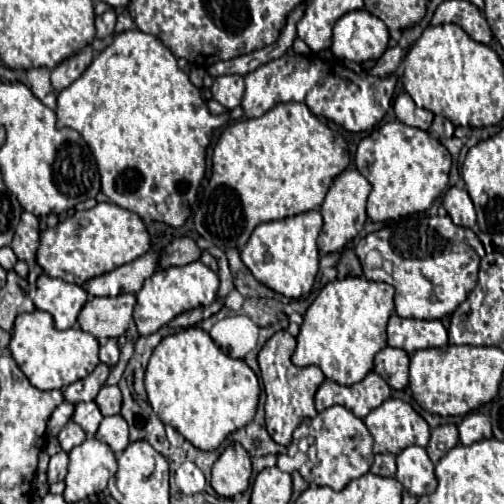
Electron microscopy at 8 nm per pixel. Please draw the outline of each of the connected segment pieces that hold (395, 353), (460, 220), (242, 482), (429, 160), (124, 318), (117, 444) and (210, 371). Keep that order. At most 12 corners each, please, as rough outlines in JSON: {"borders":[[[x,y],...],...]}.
{"borders":[[[383,348],[375,368],[395,390],[409,382],[409,356],[401,348]],[[449,188],[443,198],[453,224],[475,226],[475,208],[465,190]],[[231,444],[213,466],[211,486],[231,498],[249,488],[251,458]],[[395,120],[359,142],[367,216],[431,208],[451,154]],[[135,296],[91,298],[77,322],[95,338],[119,338]],[[121,416],[101,420],[95,438],[113,452],[129,444],[129,426]],[[193,326],[145,372],[153,412],[199,450],[249,424],[259,382]]]}

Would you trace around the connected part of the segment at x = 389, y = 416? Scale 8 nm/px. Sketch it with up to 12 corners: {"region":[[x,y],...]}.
{"region":[[385,400],[363,422],[373,452],[427,446],[429,424],[407,402]]}

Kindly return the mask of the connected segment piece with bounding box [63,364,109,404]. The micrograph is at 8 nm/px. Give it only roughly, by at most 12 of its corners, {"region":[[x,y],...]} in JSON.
{"region":[[99,364],[85,380],[69,384],[63,398],[71,404],[91,402],[109,376]]}

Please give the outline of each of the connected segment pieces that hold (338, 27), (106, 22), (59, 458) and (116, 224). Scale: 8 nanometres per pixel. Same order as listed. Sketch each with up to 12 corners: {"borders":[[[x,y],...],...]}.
{"borders":[[[367,10],[333,28],[331,52],[363,64],[379,60],[387,26]],[[113,10],[97,16],[97,38],[113,34]],[[65,452],[51,456],[47,482],[65,480],[69,456]],[[113,202],[41,232],[37,264],[81,286],[137,260],[149,232]]]}

